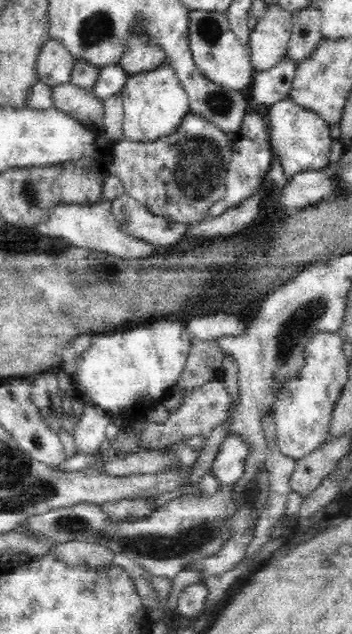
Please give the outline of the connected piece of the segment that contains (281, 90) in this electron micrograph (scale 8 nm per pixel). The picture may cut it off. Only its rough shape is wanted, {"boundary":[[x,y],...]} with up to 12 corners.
{"boundary":[[281,60],[257,71],[251,103],[286,99],[295,65]]}

